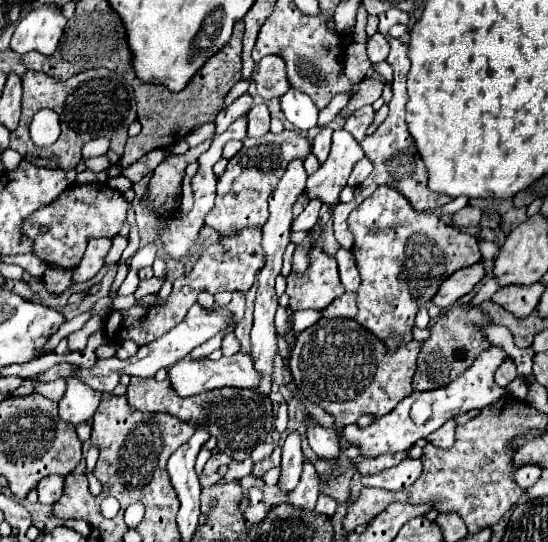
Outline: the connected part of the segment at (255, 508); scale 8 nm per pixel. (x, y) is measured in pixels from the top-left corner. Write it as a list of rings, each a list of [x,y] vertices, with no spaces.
[[[253,489],[253,491],[251,491],[251,505],[249,505],[249,509],[247,509],[243,515],[245,515],[247,523],[257,523],[257,521],[265,519],[267,507],[265,507],[265,503],[263,503],[263,495],[261,495],[259,489]]]

